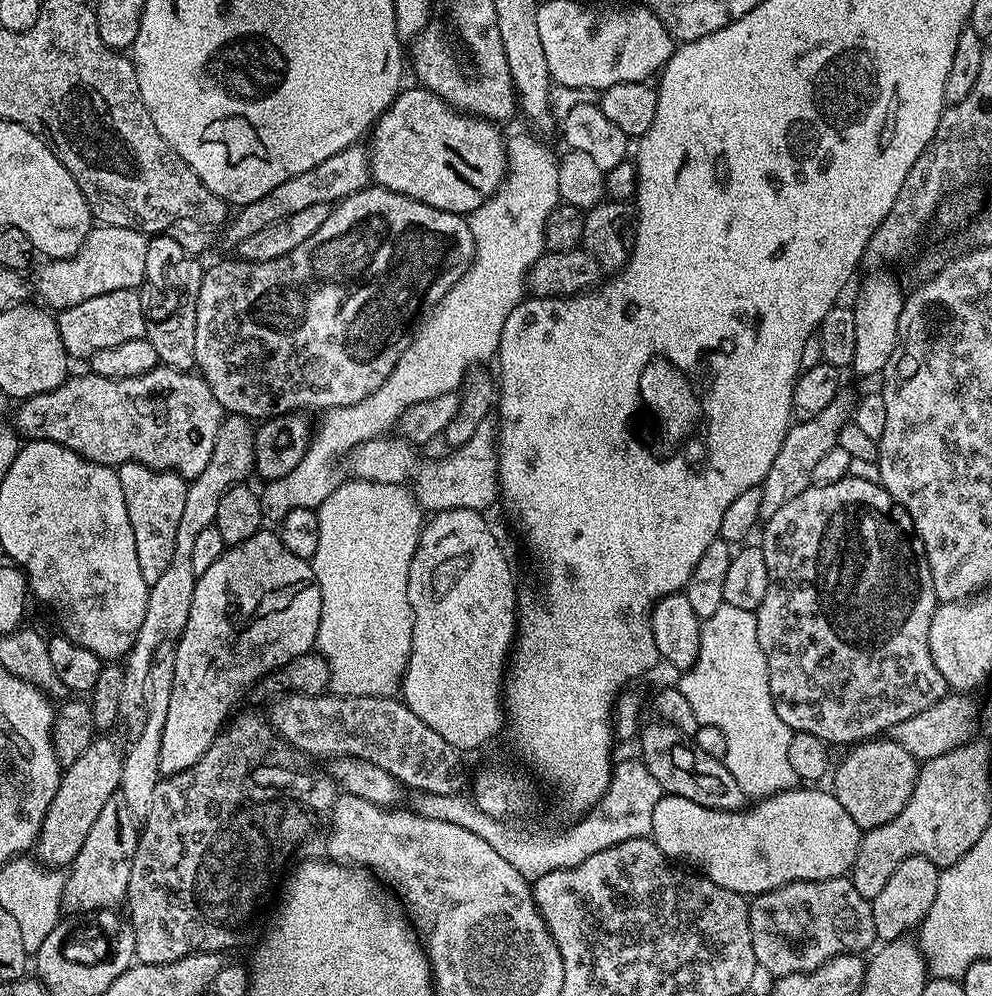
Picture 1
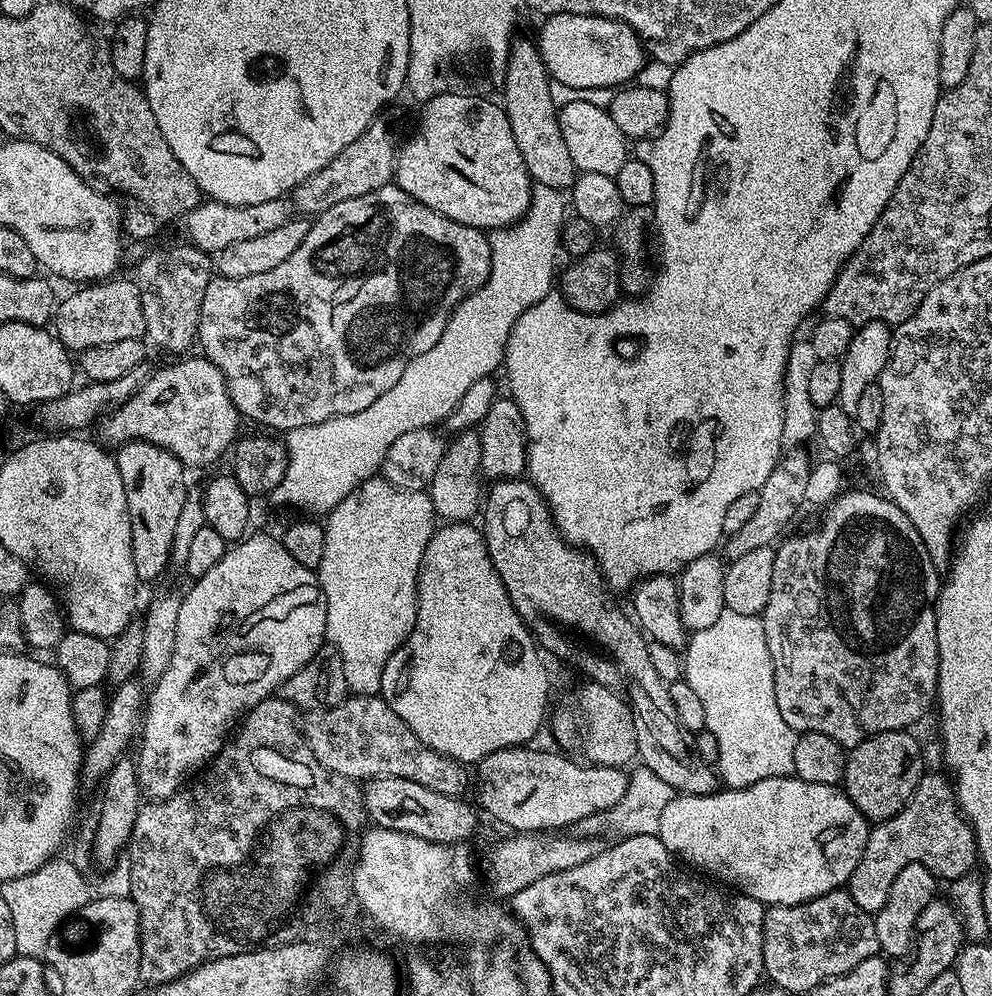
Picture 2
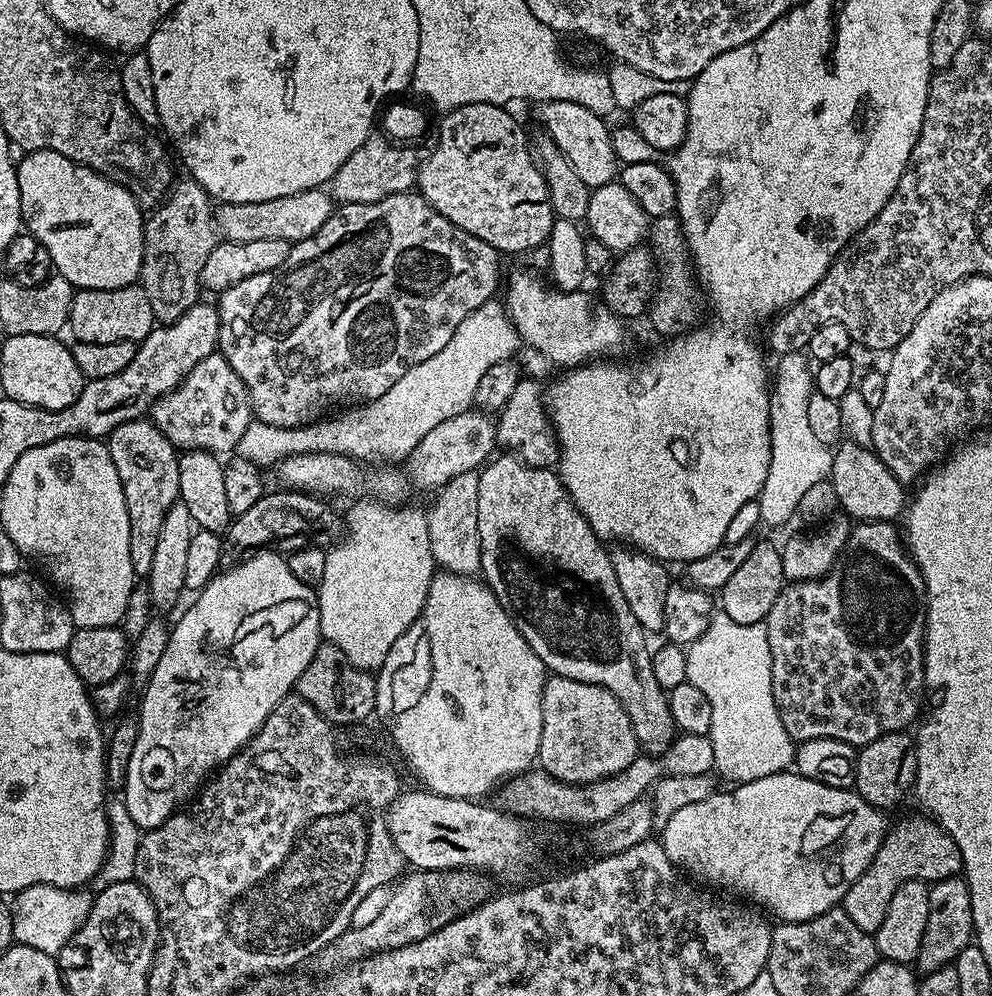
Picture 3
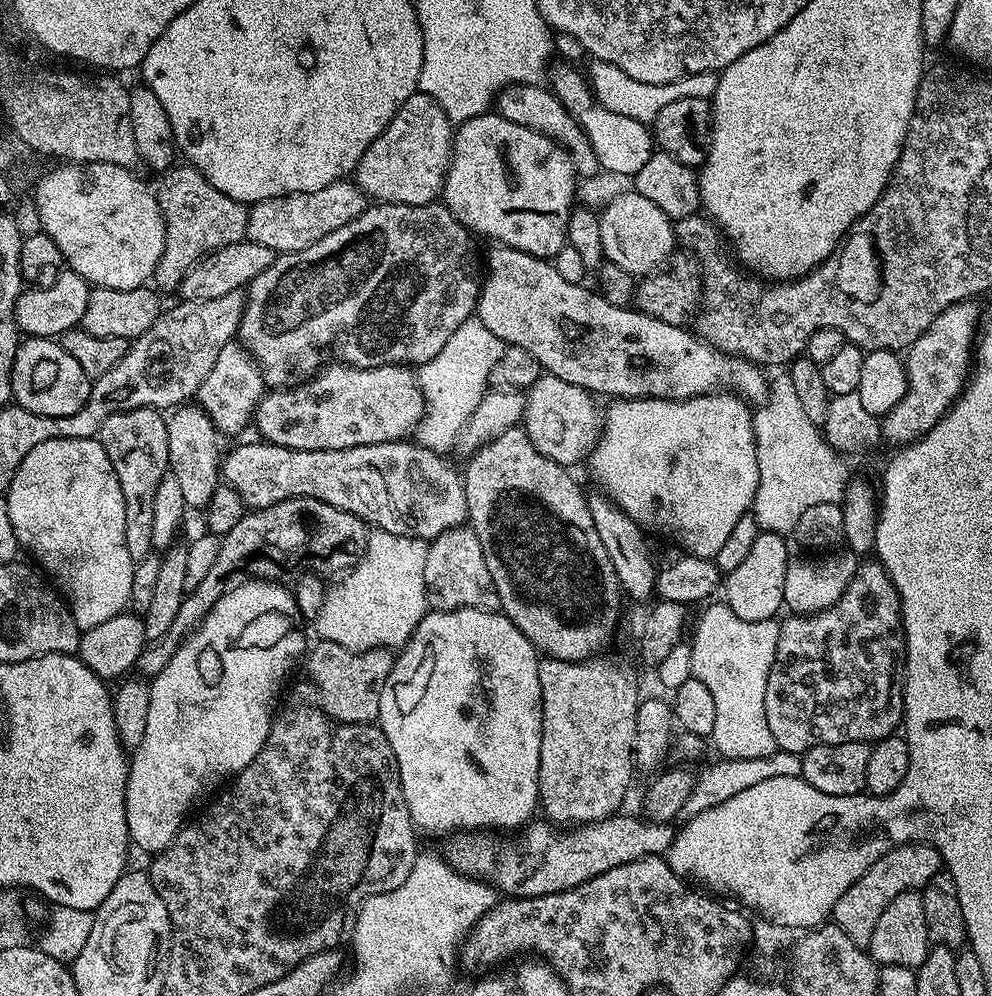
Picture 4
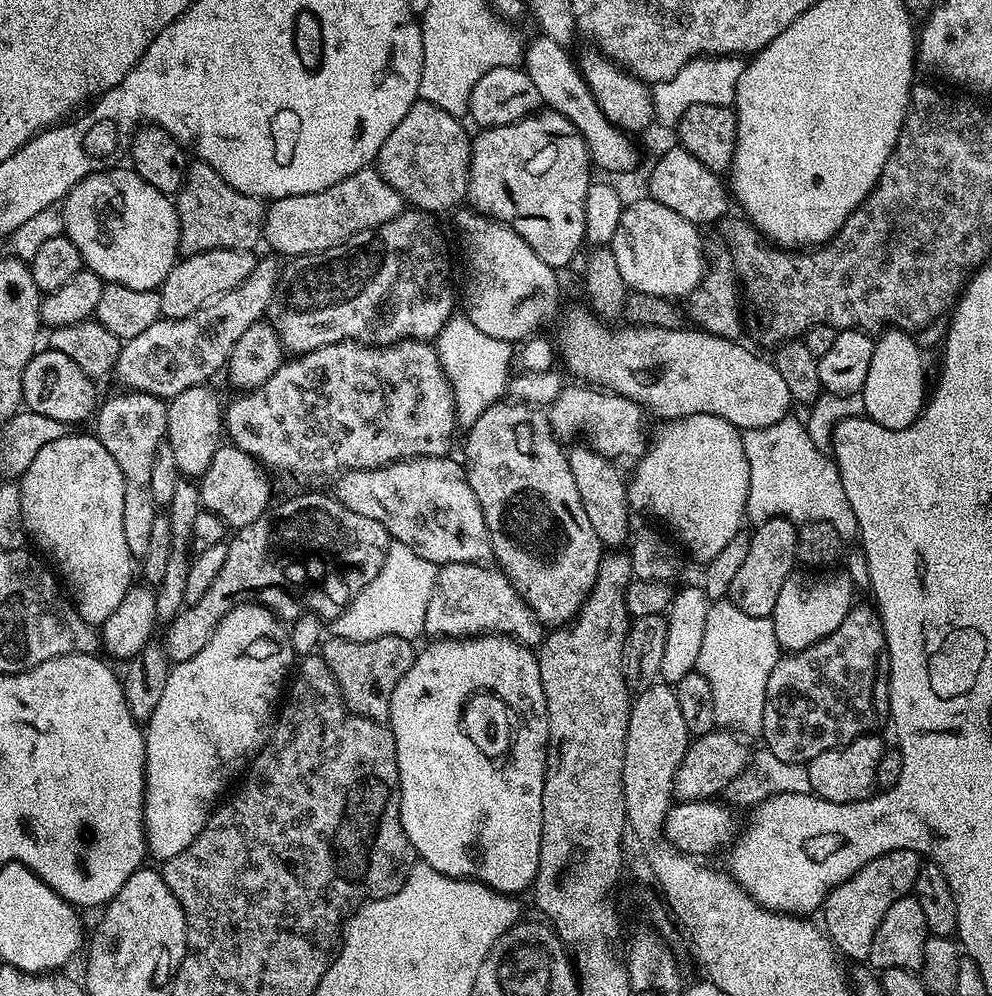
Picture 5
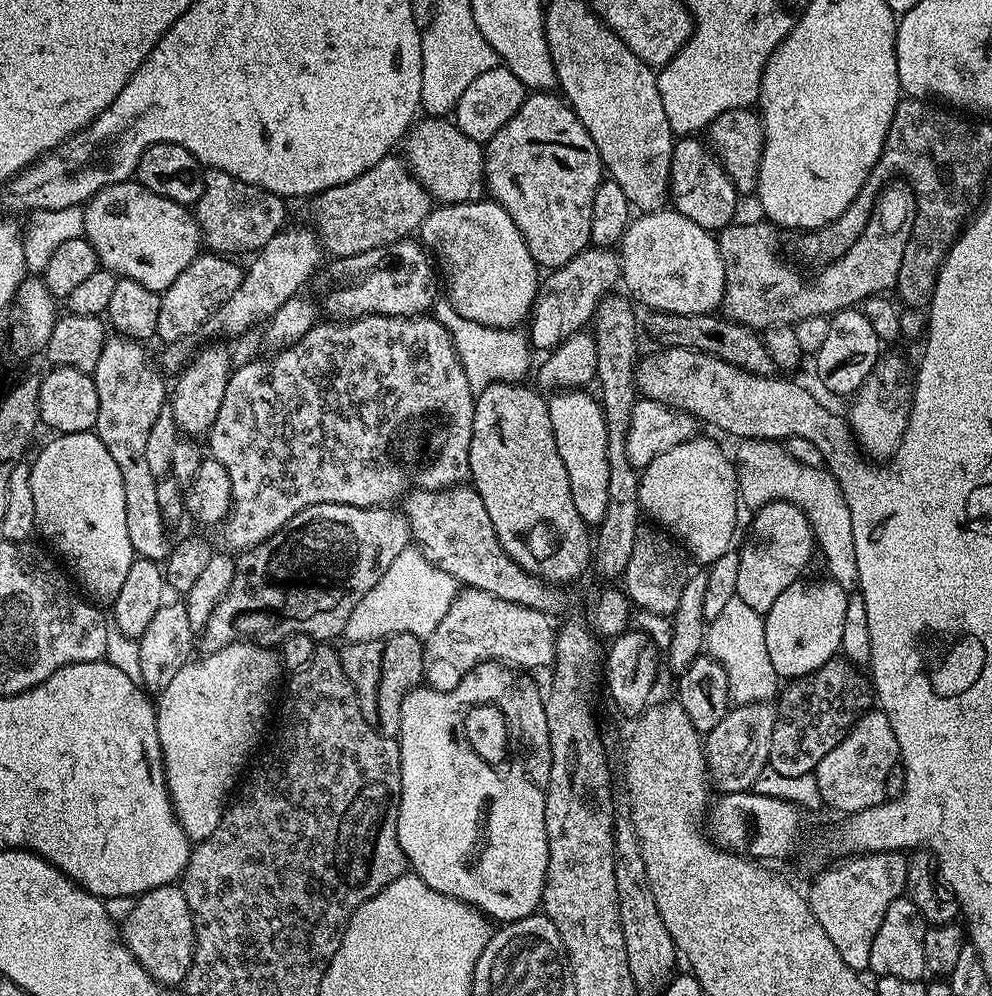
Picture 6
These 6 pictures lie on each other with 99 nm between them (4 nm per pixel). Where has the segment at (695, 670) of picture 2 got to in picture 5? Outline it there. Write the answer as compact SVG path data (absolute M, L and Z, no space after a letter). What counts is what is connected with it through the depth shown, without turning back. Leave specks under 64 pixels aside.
M728 598L709 603L696 671L710 682L714 694L714 718L721 729L745 737L761 731L766 682L770 682L770 670L774 670L781 652L769 617L746 614L746 610L738 610Z

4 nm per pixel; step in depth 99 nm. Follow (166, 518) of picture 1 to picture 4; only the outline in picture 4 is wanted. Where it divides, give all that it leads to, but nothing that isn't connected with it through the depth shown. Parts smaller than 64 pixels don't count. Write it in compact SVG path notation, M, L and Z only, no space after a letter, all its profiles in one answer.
M159 408L126 410L110 414L110 418L102 422L98 439L122 486L122 498L126 502L126 550L130 550L130 558L135 562L153 551L150 534L154 530L154 494L158 491L158 482L169 475L168 422Z

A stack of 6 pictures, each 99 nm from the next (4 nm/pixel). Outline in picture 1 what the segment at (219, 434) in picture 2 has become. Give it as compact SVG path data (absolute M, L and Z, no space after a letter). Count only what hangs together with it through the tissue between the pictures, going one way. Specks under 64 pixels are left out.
M158 366L138 378L111 380L86 372L84 376L69 375L62 386L46 394L34 394L18 405L17 431L29 439L49 440L74 450L90 462L119 466L126 462L138 462L147 468L163 472L177 472L191 482L199 477L210 463L214 442L218 437L226 413L214 398L214 390L195 371L183 372L177 368Z

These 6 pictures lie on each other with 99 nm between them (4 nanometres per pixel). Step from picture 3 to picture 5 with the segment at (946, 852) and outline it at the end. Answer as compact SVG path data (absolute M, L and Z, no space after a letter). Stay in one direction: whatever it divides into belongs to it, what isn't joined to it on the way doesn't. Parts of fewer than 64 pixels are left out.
M890 850L890 854L874 858L874 862L862 866L858 874L846 878L846 882L830 890L822 905L822 928L841 957L849 956L852 960L867 961L870 942L882 918L886 918L886 910L890 910L890 906L898 902L898 898L909 895L915 889L921 863L922 857L914 850Z

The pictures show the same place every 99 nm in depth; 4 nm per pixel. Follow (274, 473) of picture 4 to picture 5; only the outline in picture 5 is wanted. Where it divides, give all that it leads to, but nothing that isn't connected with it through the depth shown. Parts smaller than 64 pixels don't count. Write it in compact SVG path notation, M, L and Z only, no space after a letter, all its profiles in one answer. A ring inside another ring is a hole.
M235 446L220 447L214 454L214 459L210 461L206 474L199 477L198 480L203 511L213 512L218 518L222 518L222 522L232 530L250 526L250 522L254 522L258 517L269 511L270 505L273 503L272 484L268 481L267 475L269 476L269 473L264 465L259 464L253 456L246 454L240 448ZM415 456L412 460L396 460L384 468L344 472L335 481L334 495L339 504L354 510L354 514L382 522L395 543L410 546L410 550L426 558L426 562L437 566L454 562L487 565L493 559L493 554L490 534L486 530L486 518L482 518L482 506L478 506L474 490L470 490L467 471L459 459L452 459L448 456Z

